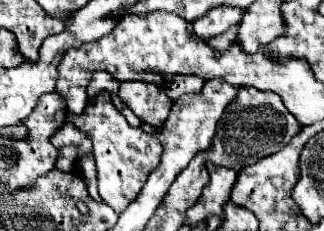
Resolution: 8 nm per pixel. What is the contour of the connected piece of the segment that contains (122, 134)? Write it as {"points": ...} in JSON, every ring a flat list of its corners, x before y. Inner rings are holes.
{"points":[[100,92,94,106,88,106,82,116,74,118,68,114,68,120,88,134,94,144,96,168,98,168,98,192,102,202,114,210,126,210,130,202,140,194,148,174,158,166,162,156,162,146,154,134,142,134,140,128,132,128,126,118,114,108,108,98,110,94]]}

